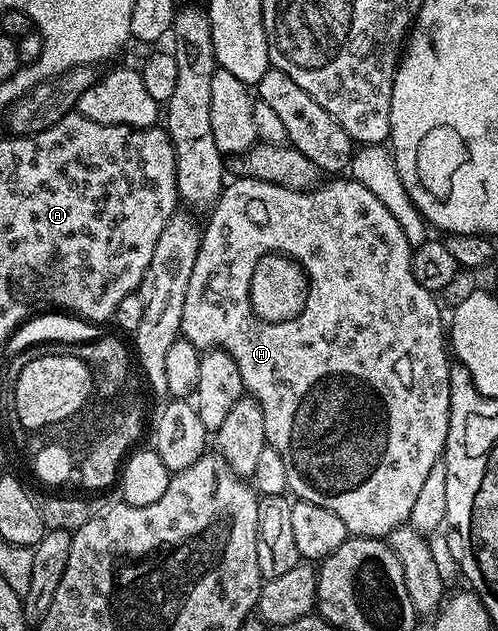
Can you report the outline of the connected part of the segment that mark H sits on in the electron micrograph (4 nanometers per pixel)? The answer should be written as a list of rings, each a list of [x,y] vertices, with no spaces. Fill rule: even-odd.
[[[243,177],[233,178],[225,186],[224,190],[220,192],[219,199],[211,208],[210,214],[212,216],[209,217],[208,224],[205,222],[202,227],[198,257],[194,257],[194,270],[190,272],[190,285],[186,285],[186,301],[182,304],[180,333],[186,341],[190,341],[190,345],[201,349],[219,349],[230,353],[230,357],[234,357],[234,362],[238,364],[238,373],[242,373],[245,392],[260,403],[266,425],[267,446],[278,449],[278,457],[282,457],[282,466],[286,469],[288,491],[297,499],[314,501],[314,505],[322,505],[326,509],[330,509],[330,513],[338,513],[338,517],[342,517],[346,529],[353,536],[366,539],[384,539],[391,535],[396,527],[409,522],[414,501],[417,500],[418,493],[421,492],[422,485],[425,484],[426,477],[430,474],[430,469],[434,467],[435,462],[442,459],[444,453],[446,437],[448,436],[448,422],[450,421],[450,373],[452,372],[450,362],[448,363],[450,351],[446,346],[446,323],[444,319],[440,320],[441,304],[438,302],[437,296],[433,292],[422,289],[422,285],[418,285],[418,281],[414,281],[414,273],[412,272],[414,248],[406,241],[406,233],[402,233],[398,221],[394,221],[393,215],[386,210],[386,205],[382,205],[382,201],[378,201],[378,197],[374,197],[374,193],[370,193],[370,189],[366,189],[366,185],[362,185],[357,179],[351,177],[332,177],[329,179],[332,179],[329,183],[327,181],[321,182],[311,191],[295,191],[294,189],[286,189],[282,185]]]

